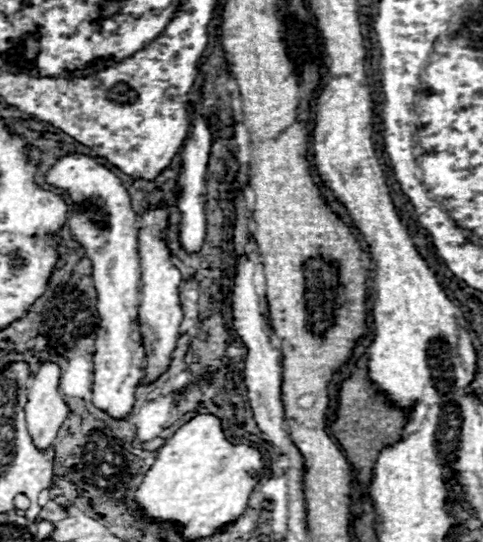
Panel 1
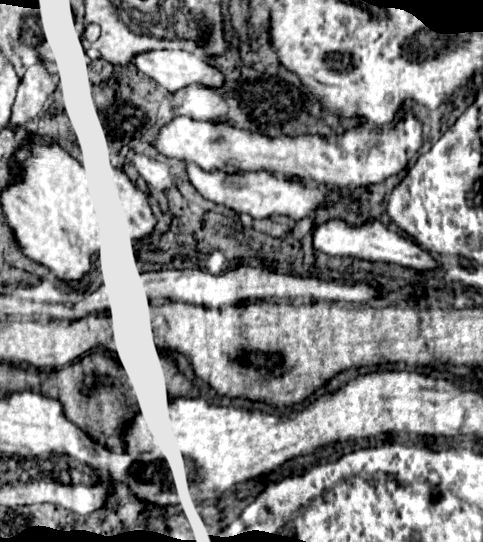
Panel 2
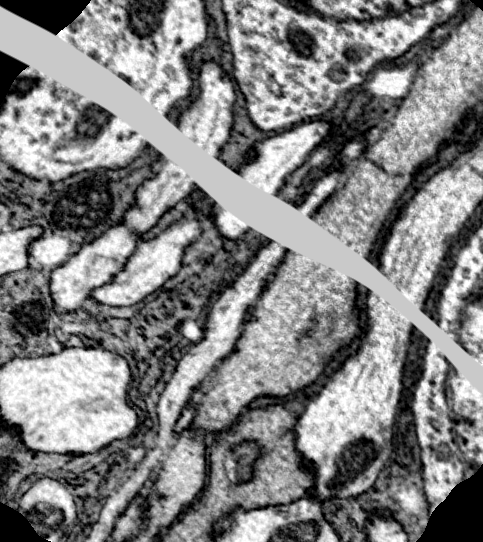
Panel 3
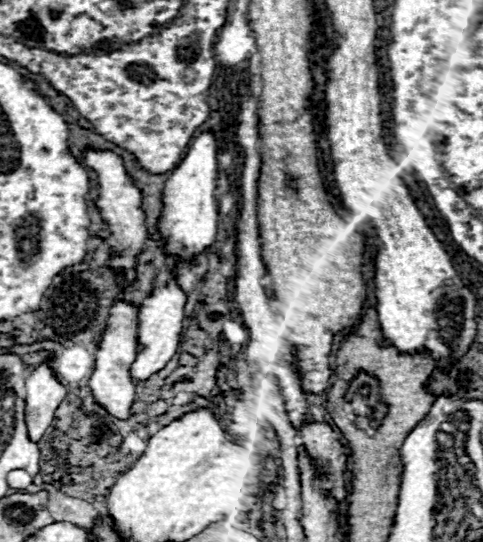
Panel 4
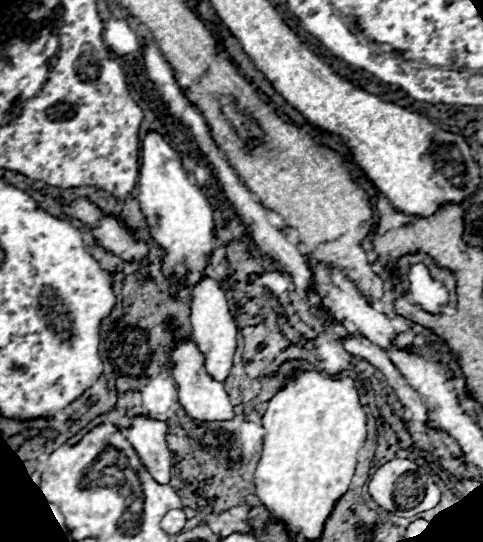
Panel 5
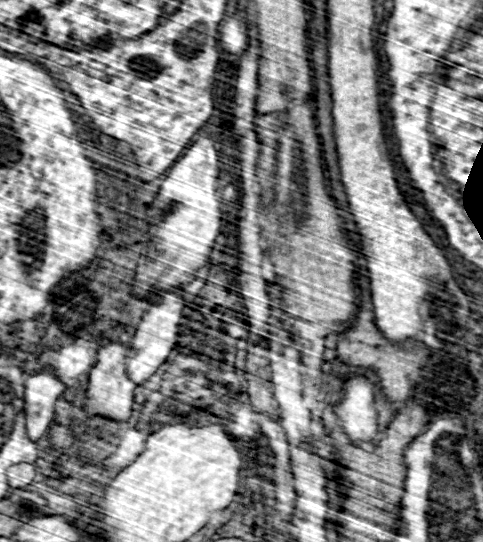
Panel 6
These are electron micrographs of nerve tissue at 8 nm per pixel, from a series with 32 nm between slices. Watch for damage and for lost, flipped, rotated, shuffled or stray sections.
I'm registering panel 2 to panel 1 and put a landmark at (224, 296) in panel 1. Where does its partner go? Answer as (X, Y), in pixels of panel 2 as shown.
(268, 263)

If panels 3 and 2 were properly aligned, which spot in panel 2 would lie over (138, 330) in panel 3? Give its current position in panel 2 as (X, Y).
(186, 216)

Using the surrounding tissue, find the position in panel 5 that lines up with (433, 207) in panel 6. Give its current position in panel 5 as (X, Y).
(381, 76)

